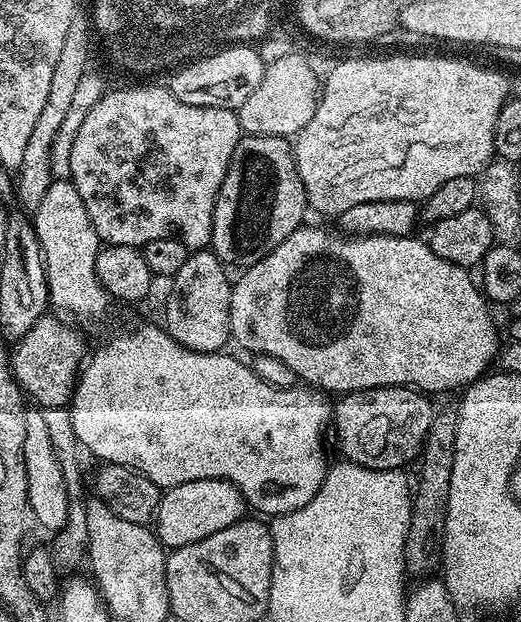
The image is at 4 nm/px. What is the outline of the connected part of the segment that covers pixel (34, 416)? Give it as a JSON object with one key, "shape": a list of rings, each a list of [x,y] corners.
{"shape":[[[37,406],[27,407],[24,414],[24,470],[28,474],[28,502],[30,503],[29,515],[38,519],[42,528],[47,528],[50,534],[57,533],[63,528],[69,514],[70,499],[68,490],[64,490],[64,460],[58,457],[54,449],[54,432],[46,421],[47,413]]]}

